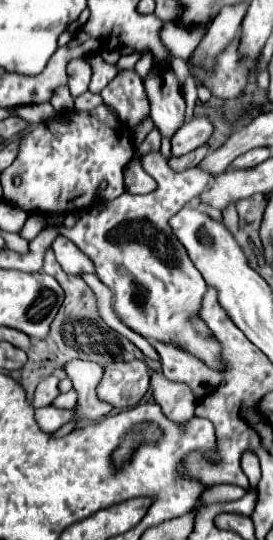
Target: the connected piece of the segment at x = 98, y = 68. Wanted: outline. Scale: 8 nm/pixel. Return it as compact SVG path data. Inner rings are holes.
M92 54L92 58L86 58L86 62L92 66L92 80L90 80L90 92L100 94L100 90L116 76L116 66L106 64L100 54Z

